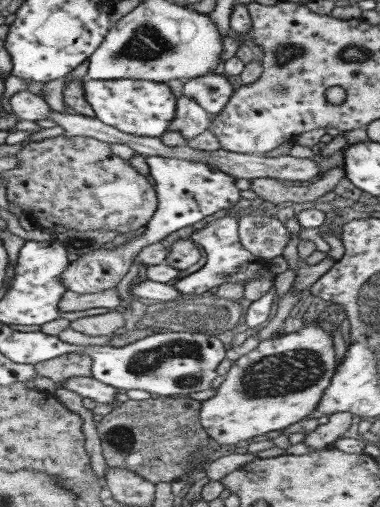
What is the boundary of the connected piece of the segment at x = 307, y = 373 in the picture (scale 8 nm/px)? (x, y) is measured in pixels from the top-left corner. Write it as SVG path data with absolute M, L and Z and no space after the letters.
M307 323L299 331L259 342L255 349L233 360L223 383L215 389L215 395L200 403L199 424L208 437L221 447L239 446L257 440L269 431L283 430L313 413L336 368L330 334L314 323Z

